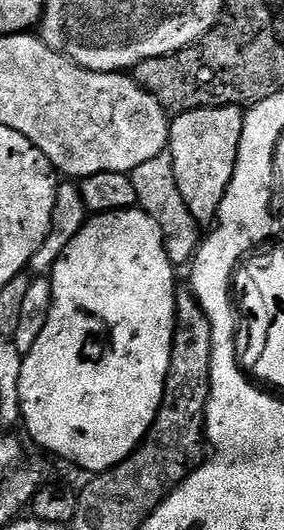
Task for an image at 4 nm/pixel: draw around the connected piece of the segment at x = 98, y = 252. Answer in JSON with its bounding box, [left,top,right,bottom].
[18,207,177,474]

